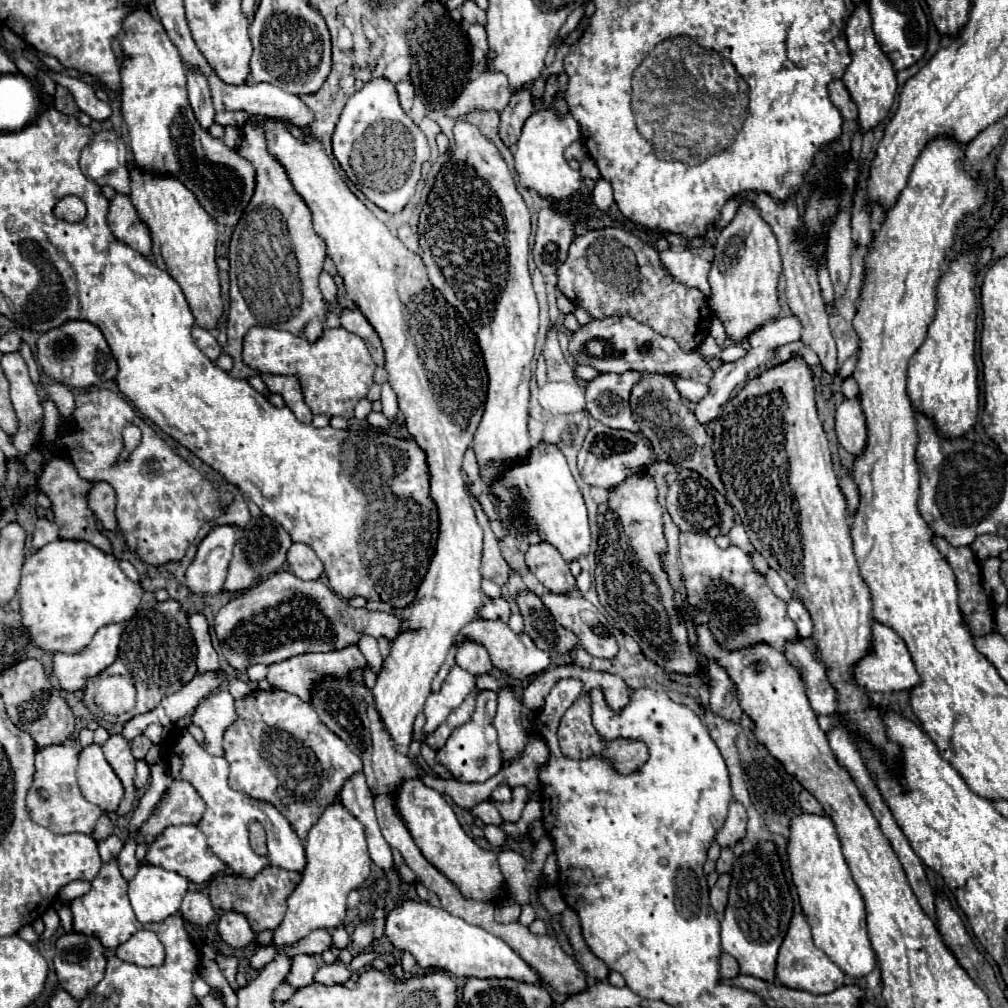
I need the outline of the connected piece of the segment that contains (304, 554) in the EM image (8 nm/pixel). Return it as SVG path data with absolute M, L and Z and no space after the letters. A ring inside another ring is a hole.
M292 544L288 550L288 564L300 580L318 580L324 574L322 560L306 544Z

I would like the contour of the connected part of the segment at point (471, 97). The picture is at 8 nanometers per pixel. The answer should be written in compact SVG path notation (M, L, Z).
M482 72L482 76L470 82L460 94L460 98L450 108L446 108L446 114L452 118L458 118L476 110L502 112L510 102L510 96L512 94L504 74Z

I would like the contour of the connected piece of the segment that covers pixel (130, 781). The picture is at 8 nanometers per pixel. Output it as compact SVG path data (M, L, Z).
M112 734L110 740L102 746L104 750L104 756L108 760L108 764L112 766L112 770L116 772L116 776L122 780L122 786L124 786L124 800L120 802L118 810L116 810L116 816L126 816L132 806L134 806L134 800L136 800L136 794L138 794L138 788L134 786L134 776L136 776L136 770L134 770L134 756L130 754L130 748L128 748L128 740L122 738L122 734Z

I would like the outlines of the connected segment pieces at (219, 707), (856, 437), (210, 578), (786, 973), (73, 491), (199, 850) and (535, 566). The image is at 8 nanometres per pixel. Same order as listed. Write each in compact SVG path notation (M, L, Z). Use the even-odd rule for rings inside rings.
M212 692L208 694L192 714L192 724L196 724L204 732L202 748L212 756L224 756L222 734L228 724L236 718L234 698L228 692Z
M844 400L836 408L836 436L844 450L858 456L866 448L868 428L858 400Z
M216 526L200 544L198 554L186 570L186 588L196 596L214 596L224 590L232 548L238 530L234 526Z
M794 914L790 920L788 934L780 946L778 964L776 964L776 978L782 986L788 986L788 988L806 990L812 994L830 994L844 984L846 974L820 948L814 946L806 918L802 914Z
M54 458L54 460L48 462L44 472L36 478L34 490L36 492L44 492L52 500L52 510L54 510L54 516L56 516L56 524L60 526L60 538L66 538L66 540L86 540L86 542L94 544L96 548L100 548L102 552L112 554L108 538L104 534L100 534L100 530L96 526L96 518L94 518L94 514L90 512L90 508L86 504L86 494L88 494L90 486L92 486L90 482L82 480L76 474L74 466L68 460Z
M198 826L166 828L164 834L148 846L146 862L150 862L152 866L158 866L158 868L164 868L164 870L174 870L180 876L184 876L196 884L204 884L204 882L212 880L212 876L222 874L226 870L226 864L210 850L206 836L202 834L202 830Z
M532 544L526 552L526 564L530 572L550 590L556 594L570 594L576 586L574 576L570 574L568 562L560 556L560 552L548 544Z

